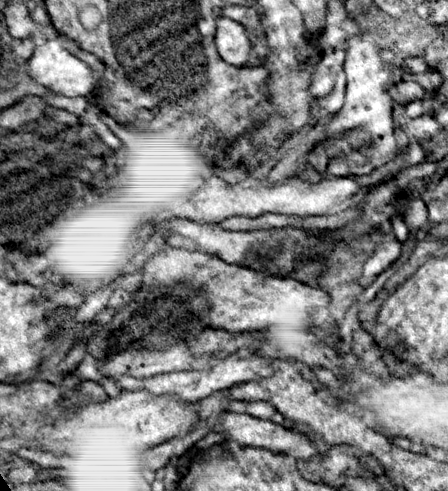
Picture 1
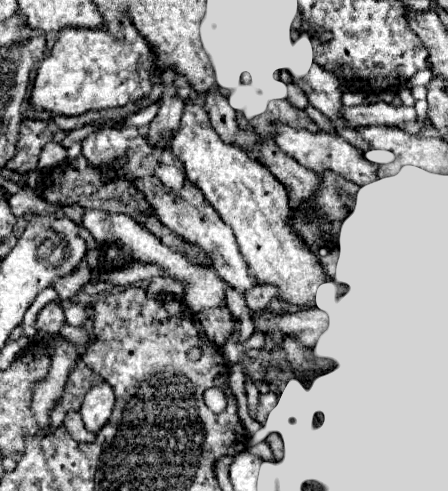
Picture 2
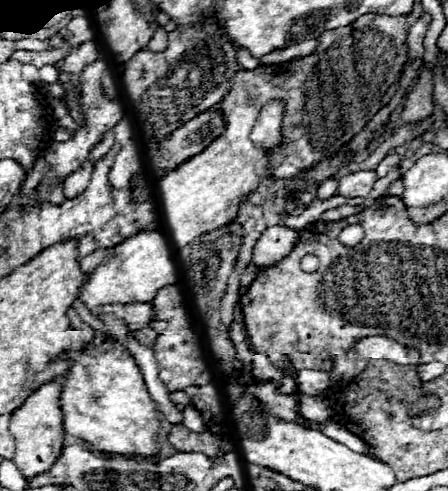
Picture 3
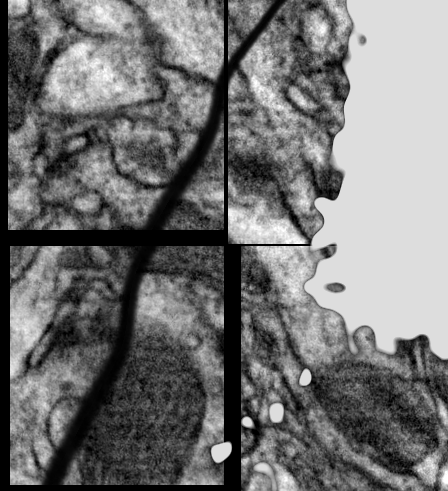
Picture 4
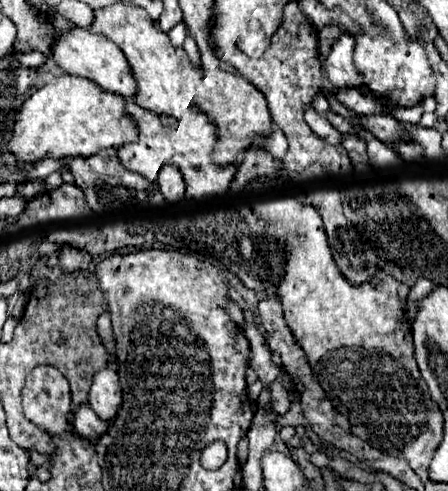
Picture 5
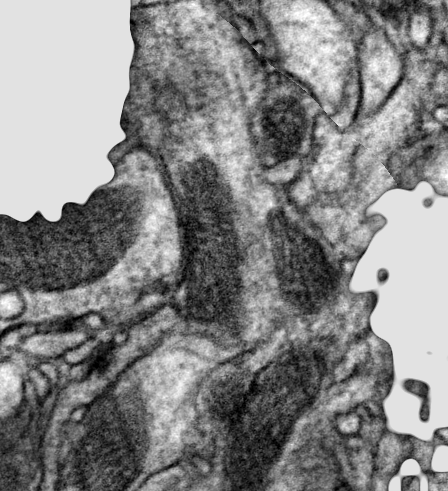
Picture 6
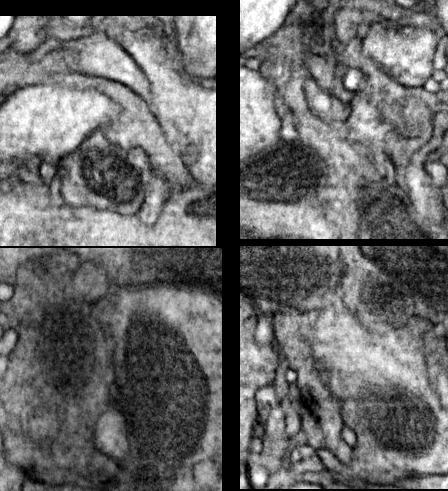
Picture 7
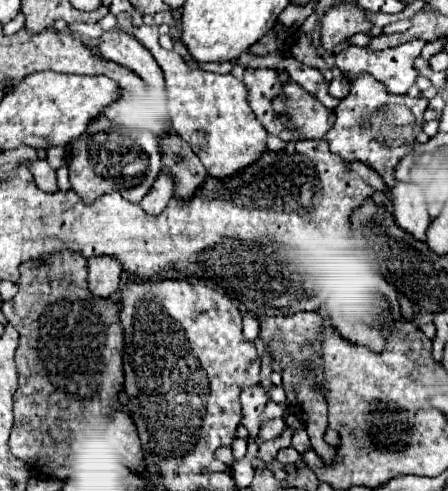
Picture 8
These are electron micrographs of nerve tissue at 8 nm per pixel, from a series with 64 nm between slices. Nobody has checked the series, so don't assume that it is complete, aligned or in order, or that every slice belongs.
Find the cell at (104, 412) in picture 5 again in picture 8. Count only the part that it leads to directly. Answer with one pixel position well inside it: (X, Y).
(120, 440)

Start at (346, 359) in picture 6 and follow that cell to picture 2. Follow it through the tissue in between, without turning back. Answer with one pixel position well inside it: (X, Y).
(325, 125)

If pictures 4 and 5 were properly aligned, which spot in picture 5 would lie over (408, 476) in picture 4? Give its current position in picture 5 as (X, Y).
(400, 459)

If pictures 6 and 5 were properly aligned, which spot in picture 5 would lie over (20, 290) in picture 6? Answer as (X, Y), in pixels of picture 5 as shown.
(203, 437)

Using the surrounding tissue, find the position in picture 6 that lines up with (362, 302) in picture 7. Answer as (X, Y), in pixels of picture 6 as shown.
(211, 388)

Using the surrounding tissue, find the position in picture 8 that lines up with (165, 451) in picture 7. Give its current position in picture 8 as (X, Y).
(168, 449)

